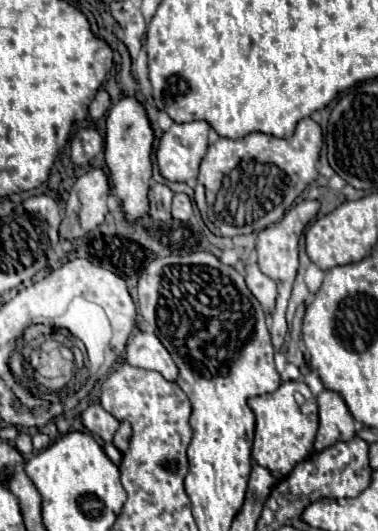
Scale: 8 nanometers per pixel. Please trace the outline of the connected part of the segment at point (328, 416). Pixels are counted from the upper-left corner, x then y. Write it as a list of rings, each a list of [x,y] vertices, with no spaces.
[[[324,390],[318,394],[320,408],[320,428],[314,442],[314,452],[324,450],[338,440],[352,440],[356,436],[354,418],[344,402],[344,398],[334,390]]]

